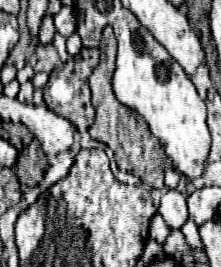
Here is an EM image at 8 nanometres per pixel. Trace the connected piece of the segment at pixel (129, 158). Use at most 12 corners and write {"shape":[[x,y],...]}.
{"shape":[[103,29],[89,77],[97,111],[89,135],[120,170],[163,189],[169,163],[145,120],[111,89],[117,41]]}

